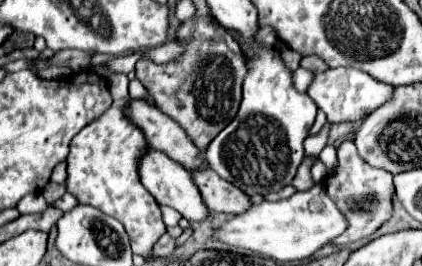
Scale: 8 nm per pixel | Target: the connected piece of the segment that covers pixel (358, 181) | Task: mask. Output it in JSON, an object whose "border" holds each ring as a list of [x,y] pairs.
{"border":[[[344,141],[338,147],[338,169],[334,175],[324,179],[324,187],[326,187],[326,193],[332,197],[332,201],[348,219],[348,229],[332,241],[334,245],[348,245],[352,241],[372,235],[392,215],[392,207],[394,207],[392,205],[392,195],[394,195],[392,173],[364,163],[364,159],[360,159],[356,151],[354,141]]]}

